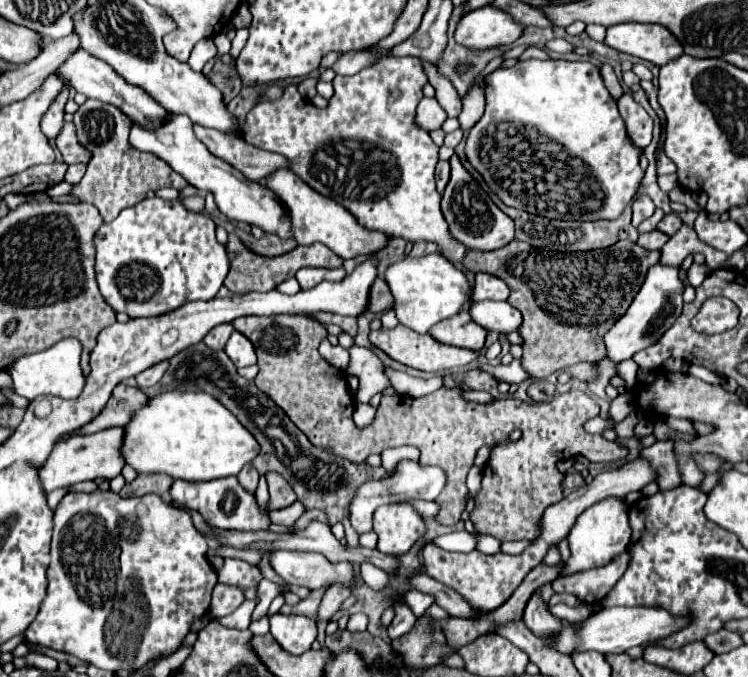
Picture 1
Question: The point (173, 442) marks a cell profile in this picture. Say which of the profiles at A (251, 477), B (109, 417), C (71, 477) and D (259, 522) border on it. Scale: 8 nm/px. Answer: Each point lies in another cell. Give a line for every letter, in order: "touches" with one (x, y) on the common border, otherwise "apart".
A: touches (242, 468)
B: touches (136, 412)
C: touches (123, 445)
D: touches (204, 480)

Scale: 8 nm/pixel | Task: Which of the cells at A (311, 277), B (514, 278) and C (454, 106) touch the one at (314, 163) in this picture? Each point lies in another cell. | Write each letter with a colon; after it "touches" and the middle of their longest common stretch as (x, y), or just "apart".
A: apart
B: touches (463, 258)
C: touches (425, 71)

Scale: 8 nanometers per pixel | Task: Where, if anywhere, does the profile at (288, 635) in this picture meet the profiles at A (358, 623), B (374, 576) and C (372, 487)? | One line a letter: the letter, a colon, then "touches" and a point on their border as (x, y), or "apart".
A: apart
B: apart
C: apart

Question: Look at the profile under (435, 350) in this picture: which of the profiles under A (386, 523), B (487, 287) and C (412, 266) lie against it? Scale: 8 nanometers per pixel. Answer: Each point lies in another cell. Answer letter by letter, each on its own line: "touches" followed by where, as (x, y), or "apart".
A: apart
B: apart
C: touches (413, 329)

